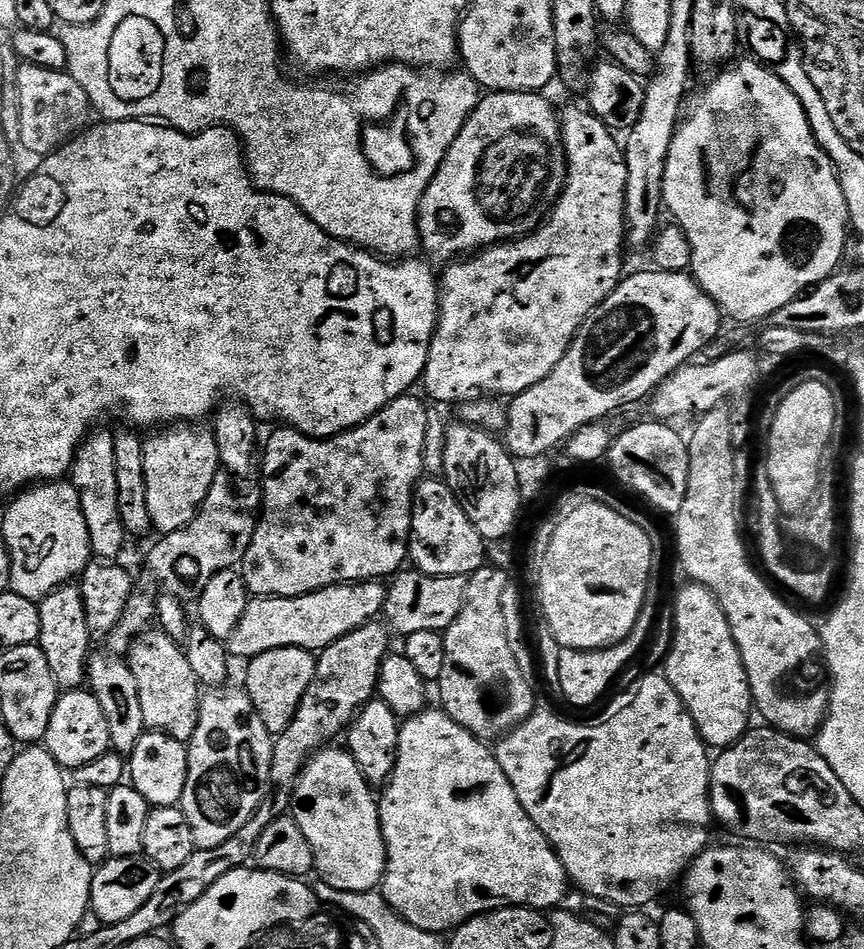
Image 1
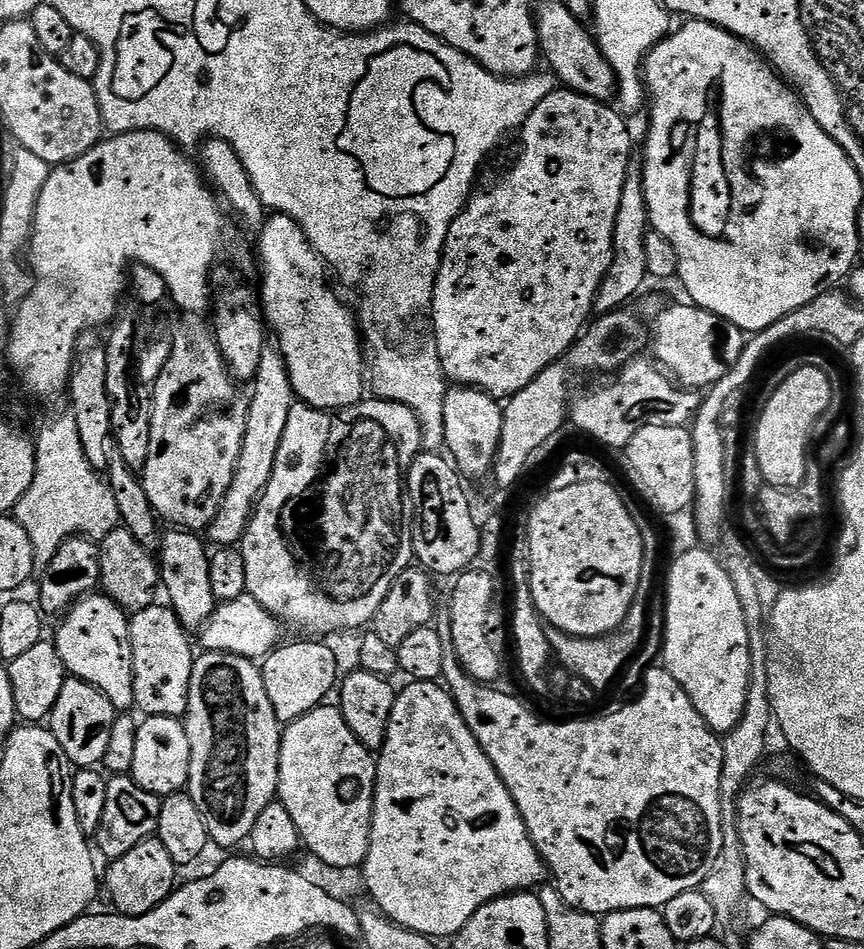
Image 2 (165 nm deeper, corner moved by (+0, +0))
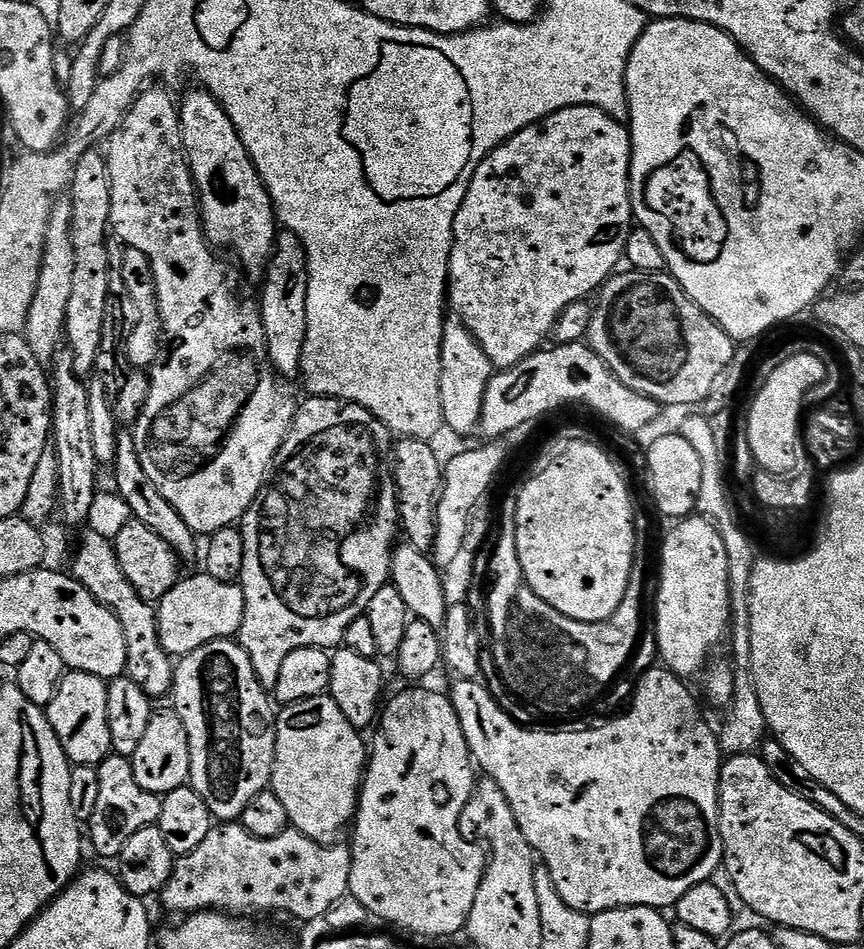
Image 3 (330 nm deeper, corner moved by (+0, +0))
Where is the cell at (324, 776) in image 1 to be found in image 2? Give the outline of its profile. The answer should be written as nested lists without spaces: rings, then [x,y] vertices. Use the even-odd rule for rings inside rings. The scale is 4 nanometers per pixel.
[[[321,706],[310,710],[306,714],[302,714],[302,718],[291,721],[283,729],[280,738],[280,786],[278,789],[278,800],[279,803],[286,806],[286,810],[290,810],[290,818],[294,818],[294,826],[298,826],[298,834],[300,835],[303,847],[309,853],[316,855],[328,866],[359,868],[363,865],[364,859],[368,857],[368,843],[372,833],[372,807],[376,797],[377,757],[369,748],[362,746],[362,742],[358,742],[358,738],[354,738],[354,730],[350,730],[350,726],[346,726],[346,718],[342,718],[339,707],[328,707]]]

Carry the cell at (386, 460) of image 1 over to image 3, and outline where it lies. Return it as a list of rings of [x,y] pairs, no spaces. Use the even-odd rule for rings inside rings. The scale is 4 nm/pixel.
[[[309,395],[307,399],[305,404],[303,401],[297,407],[292,429],[284,439],[284,445],[278,450],[270,475],[264,481],[263,488],[260,489],[260,493],[257,494],[256,500],[248,508],[242,521],[246,559],[242,561],[242,574],[238,581],[244,595],[244,617],[238,633],[238,643],[246,650],[250,658],[250,666],[254,666],[254,674],[266,690],[275,689],[278,674],[282,671],[282,662],[286,662],[286,658],[290,658],[294,650],[303,648],[332,650],[343,645],[346,626],[350,626],[350,622],[354,622],[359,616],[365,615],[374,594],[378,594],[378,590],[382,590],[382,586],[389,583],[392,575],[392,551],[396,549],[398,537],[402,532],[396,473],[393,461],[390,459],[394,452],[394,438],[387,426],[378,418],[374,418],[370,410],[357,404],[335,400],[329,396]]]

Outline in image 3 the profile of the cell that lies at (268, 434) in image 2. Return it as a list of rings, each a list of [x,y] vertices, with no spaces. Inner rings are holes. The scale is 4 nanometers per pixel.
[[[284,230],[277,235],[276,247],[268,261],[268,271],[263,277],[264,293],[258,299],[262,326],[266,330],[268,357],[277,376],[295,377],[300,371],[302,346],[306,342],[306,294],[308,293],[308,255],[302,242],[293,232]]]

